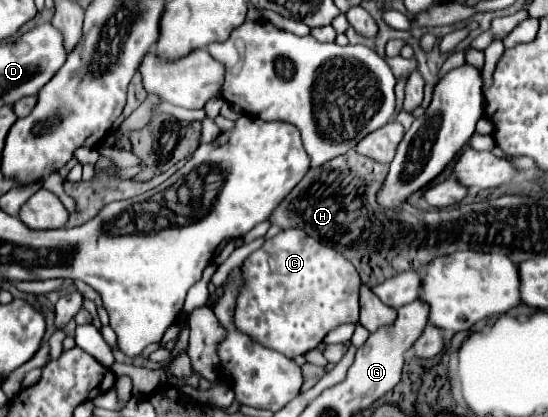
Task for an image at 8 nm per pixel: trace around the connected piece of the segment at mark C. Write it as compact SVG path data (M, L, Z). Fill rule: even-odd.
M286 229L276 237L268 239L258 251L254 251L242 263L244 285L238 289L234 325L238 331L254 339L256 343L284 353L286 357L304 355L310 349L316 349L322 339L342 323L358 323L358 289L360 277L354 265L346 261L338 251L306 237L302 229Z

